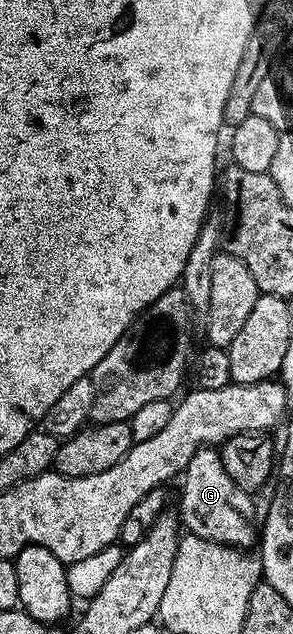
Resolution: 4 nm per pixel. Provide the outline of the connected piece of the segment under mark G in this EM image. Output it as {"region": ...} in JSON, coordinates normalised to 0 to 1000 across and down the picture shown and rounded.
{"region":[[[693,703],[669,713],[625,741],[621,760],[604,809],[642,844],[788,863],[857,864],[874,860],[877,817],[870,823],[870,792],[857,787],[867,784],[826,773],[782,744],[768,744],[758,715],[737,705]]]}

